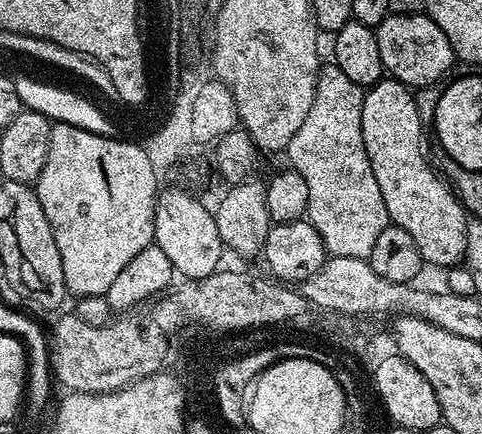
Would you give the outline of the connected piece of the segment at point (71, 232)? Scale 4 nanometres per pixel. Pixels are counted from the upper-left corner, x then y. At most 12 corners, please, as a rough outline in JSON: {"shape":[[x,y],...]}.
{"shape":[[52,125],[33,189],[72,295],[154,243],[140,143]]}

